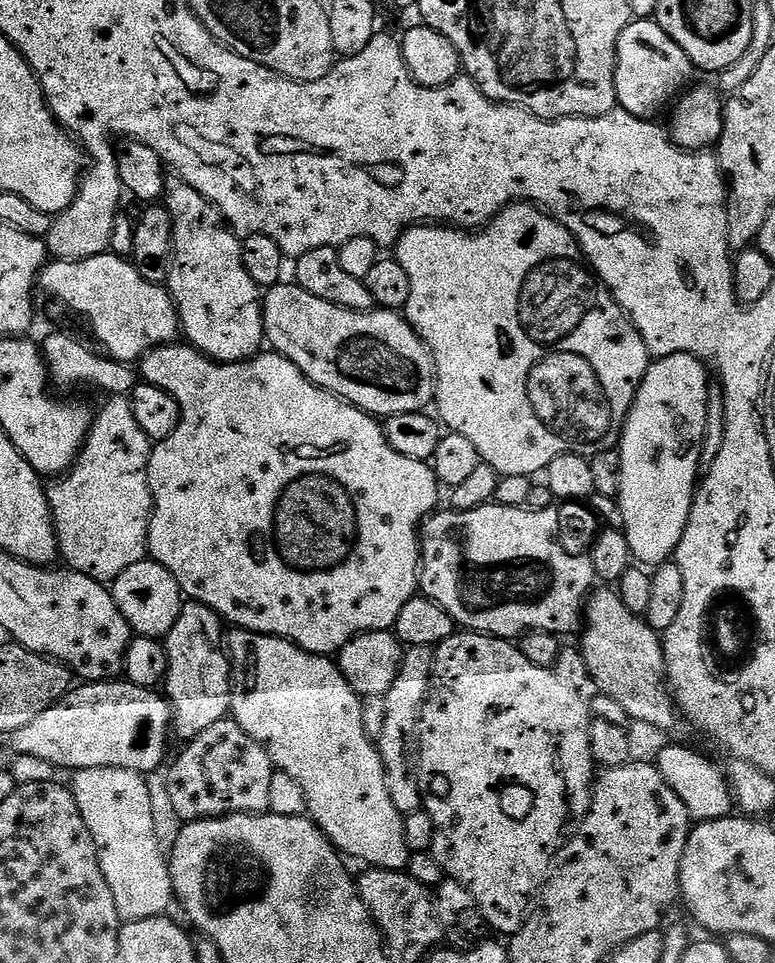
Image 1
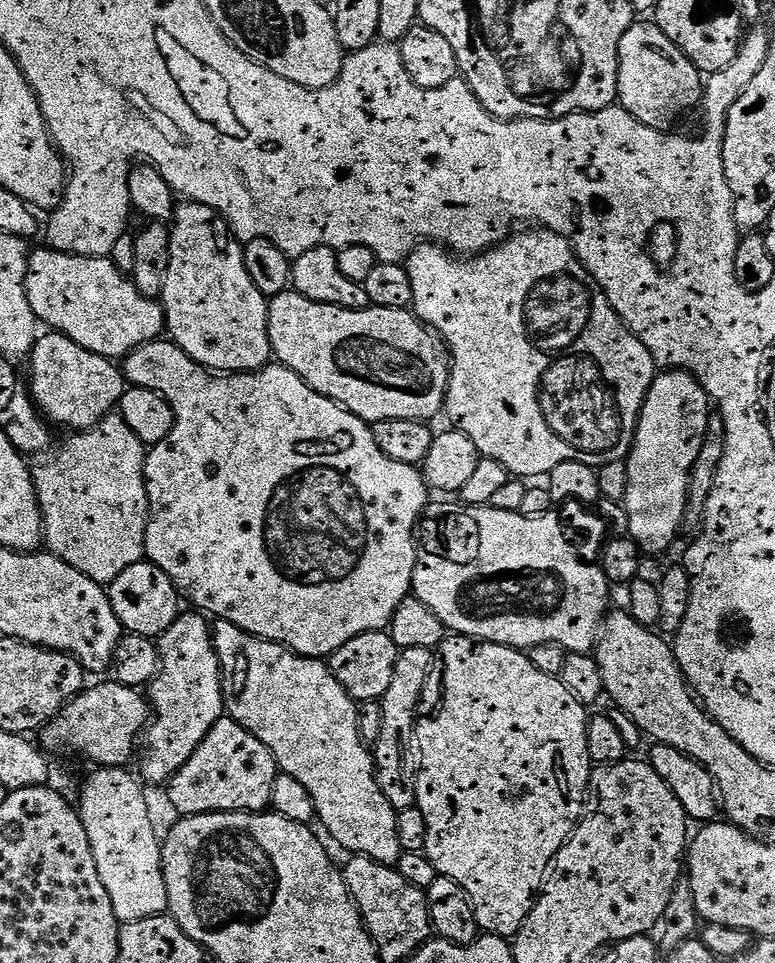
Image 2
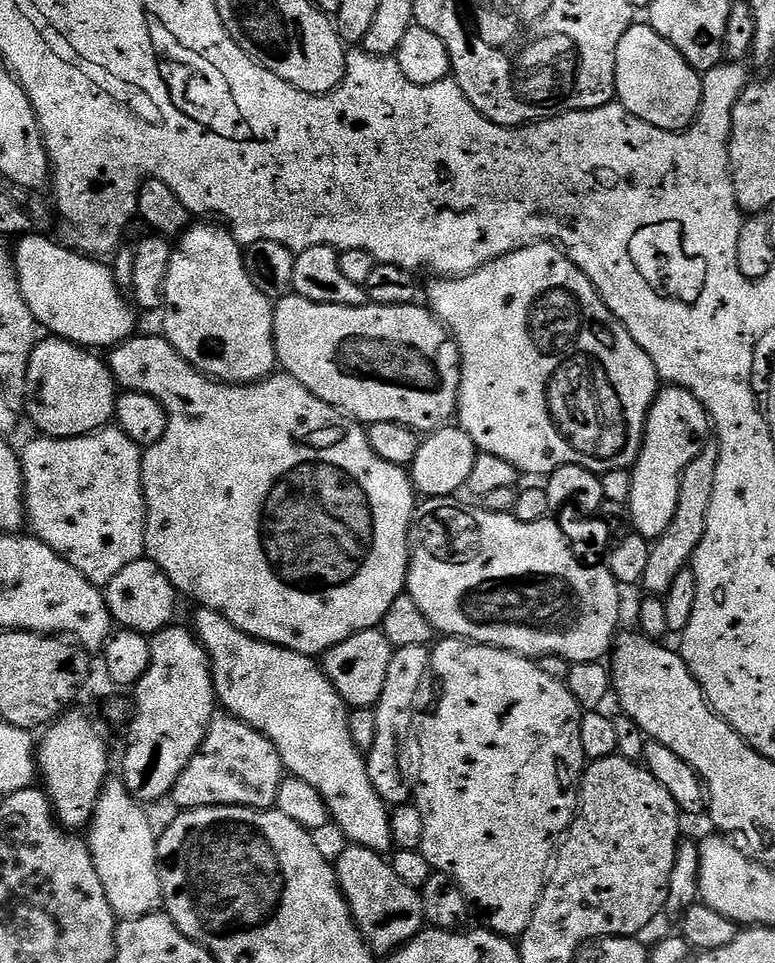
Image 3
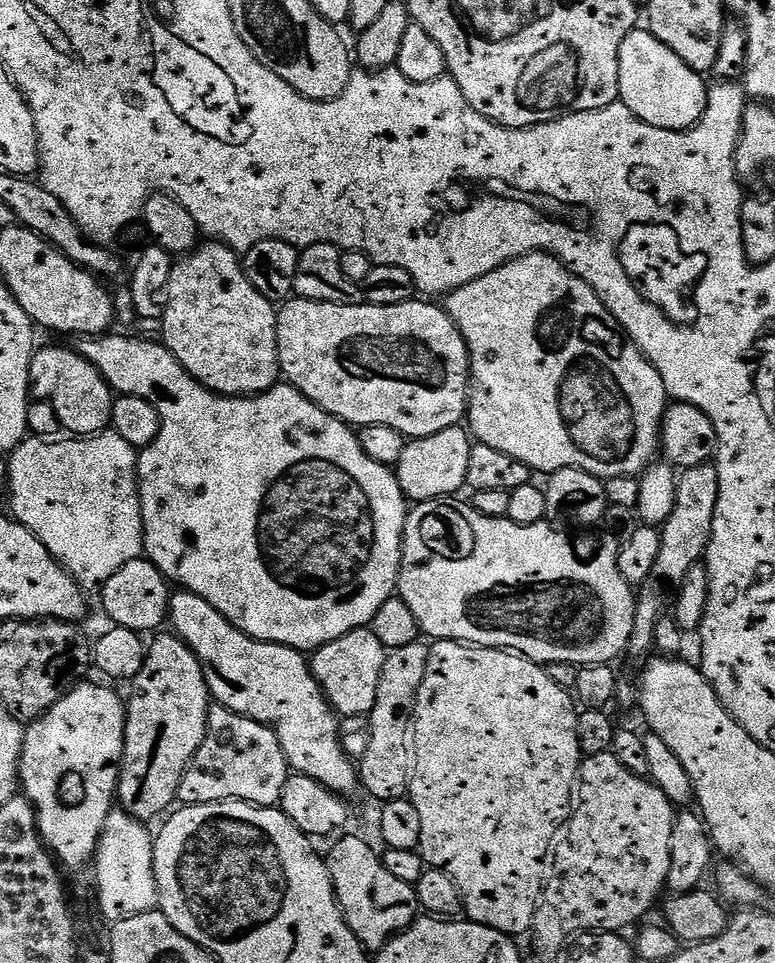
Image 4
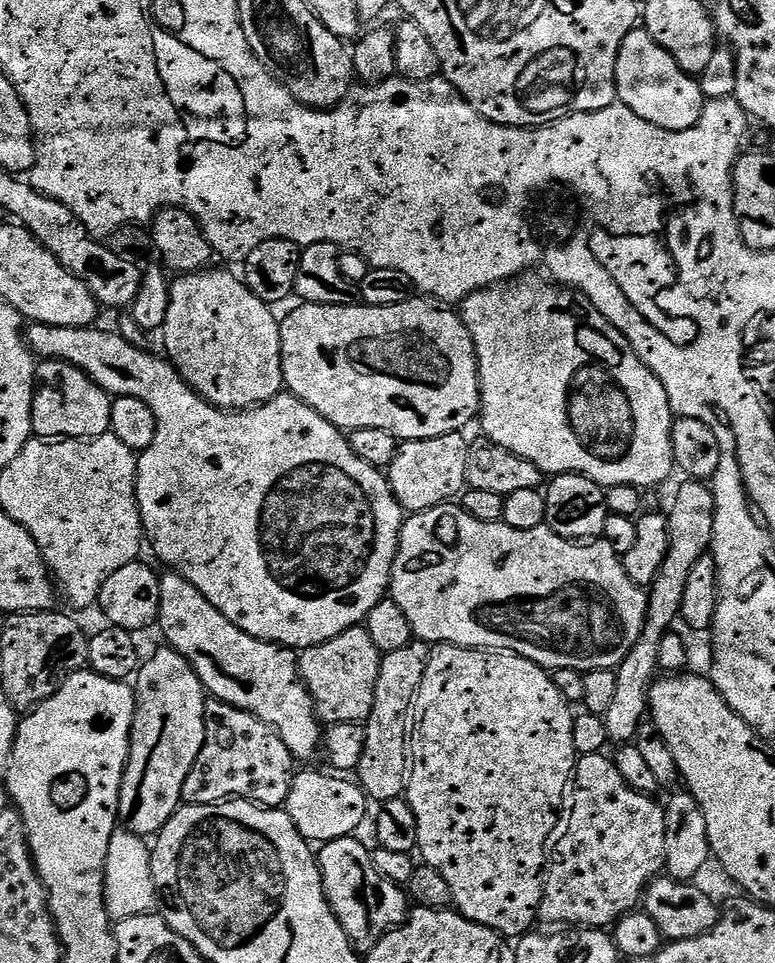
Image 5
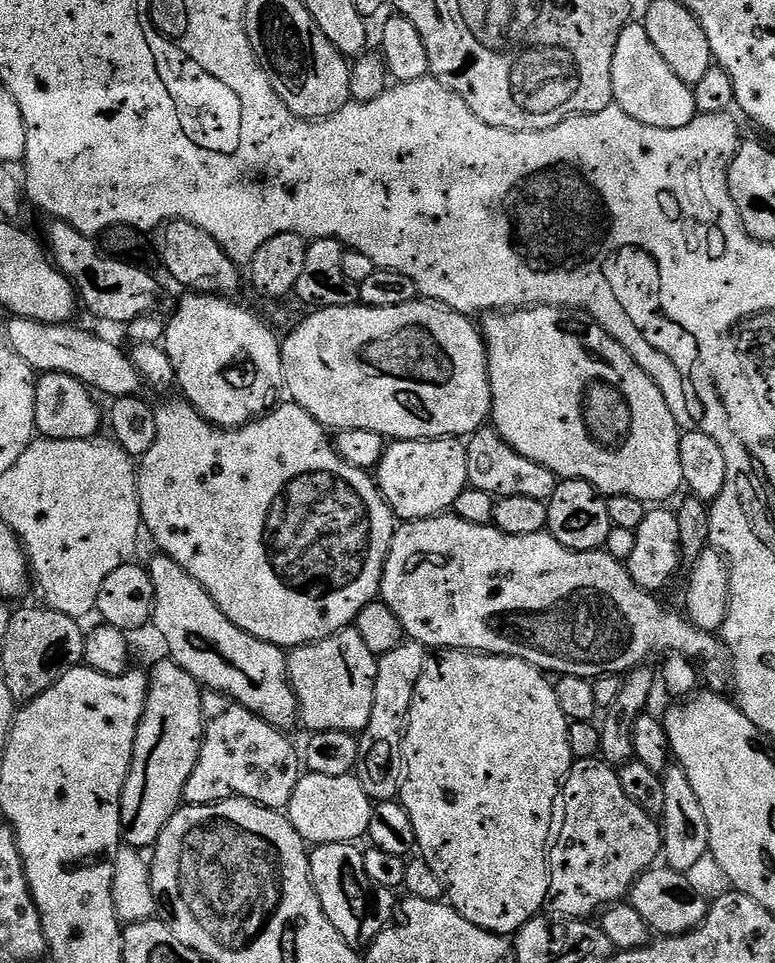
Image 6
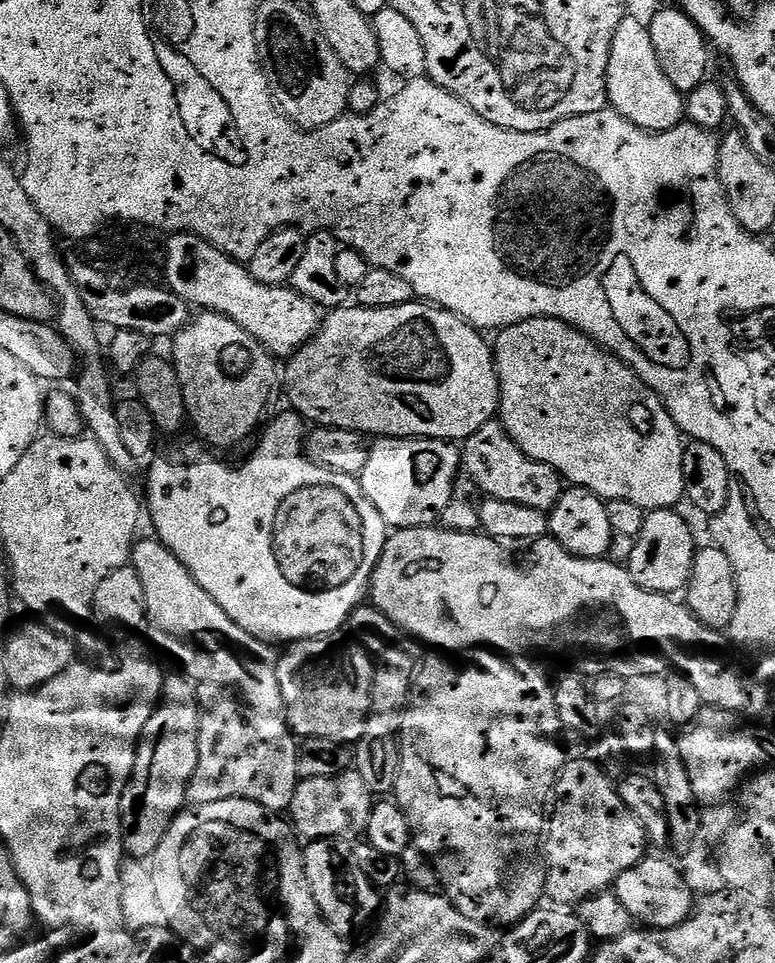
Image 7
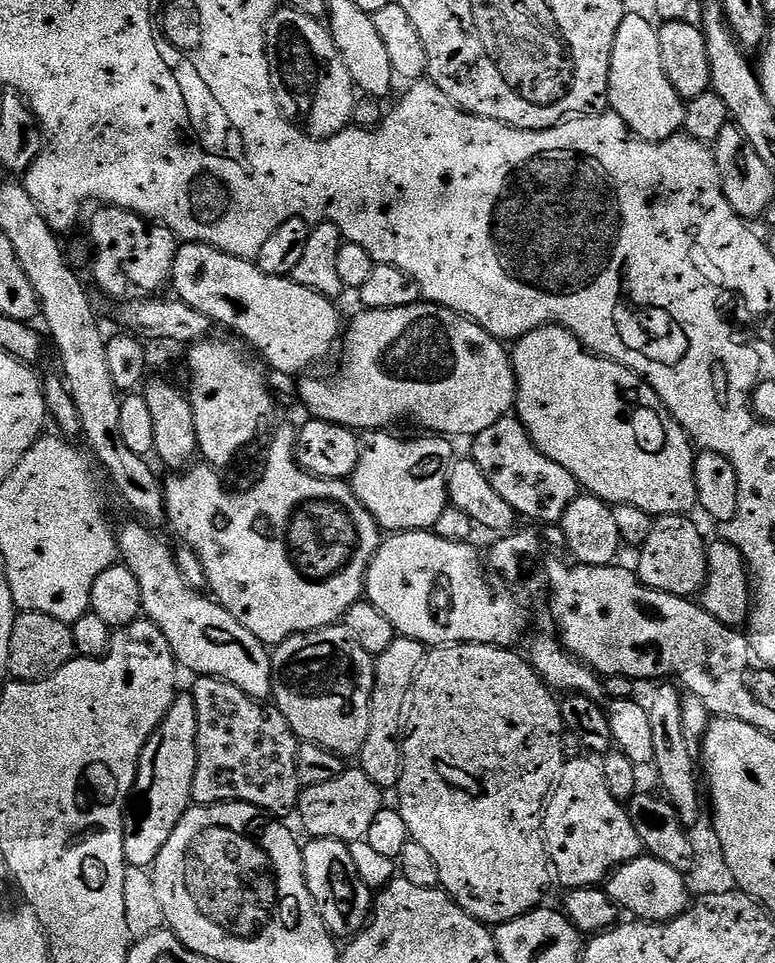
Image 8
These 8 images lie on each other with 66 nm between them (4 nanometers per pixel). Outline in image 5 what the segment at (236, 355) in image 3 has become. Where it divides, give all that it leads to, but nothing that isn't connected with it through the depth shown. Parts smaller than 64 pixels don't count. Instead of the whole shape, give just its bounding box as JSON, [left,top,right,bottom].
[162,266,285,410]

